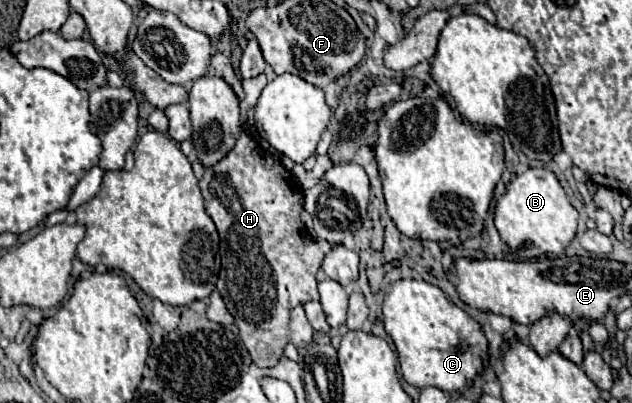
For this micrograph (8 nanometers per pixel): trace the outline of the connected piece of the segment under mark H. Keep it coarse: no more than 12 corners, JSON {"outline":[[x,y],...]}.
{"outline":[[244,127],[198,181],[260,367],[318,299],[302,187]]}

